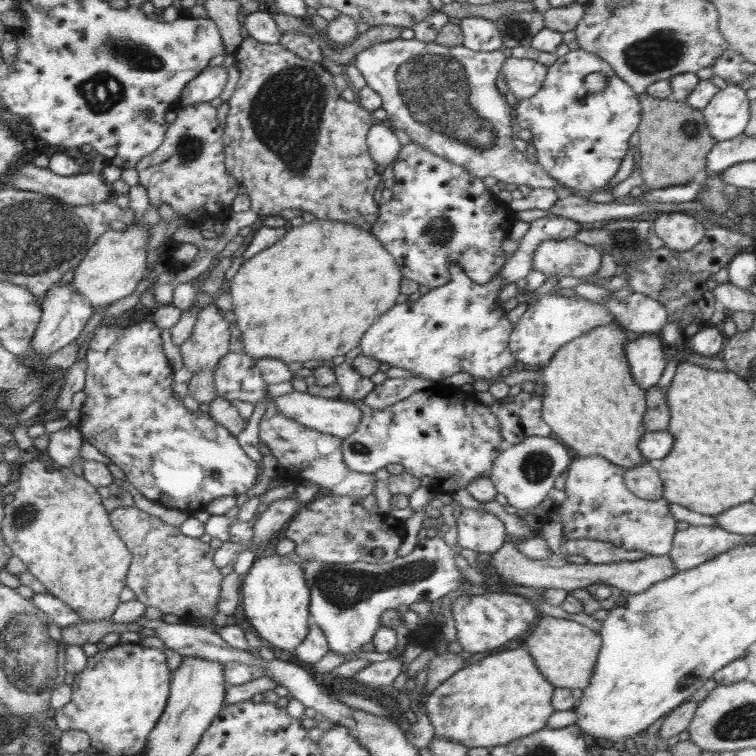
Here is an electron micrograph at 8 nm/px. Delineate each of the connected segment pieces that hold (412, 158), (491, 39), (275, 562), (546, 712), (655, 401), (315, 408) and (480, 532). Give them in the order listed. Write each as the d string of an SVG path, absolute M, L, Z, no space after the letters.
M417 142L401 145L393 169L396 181L392 186L394 196L390 202L380 204L380 217L370 233L392 254L402 276L418 282L423 290L442 287L451 279L448 262L452 260L454 264L459 263L472 282L488 284L507 261L509 255L502 251L501 242L507 238L512 224L519 221L517 212L500 200L492 189L488 191L484 180L473 176L464 167L426 151Z
M468 16L460 21L459 26L463 32L462 46L482 52L505 50L500 31L494 21Z
M278 552L268 557L256 557L238 592L239 606L243 607L248 622L258 632L262 642L269 647L291 652L308 635L311 590L304 578L304 569L293 554L283 555Z
M522 647L486 656L472 666L464 666L426 696L425 713L434 727L436 737L463 743L468 748L489 748L511 743L546 727L548 717L556 712L550 703L552 696L554 686L544 679L528 650Z
M652 386L646 390L646 412L644 413L644 429L648 431L667 431L670 422L670 411L667 403L667 389Z
M288 392L275 399L275 405L280 414L304 424L308 428L317 432L336 436L338 439L346 439L356 431L357 425L361 421L361 410L354 401L343 400L342 398L330 399L312 396L307 392Z
M461 508L456 522L458 544L462 548L476 550L482 557L496 552L505 543L507 532L504 523L495 514Z

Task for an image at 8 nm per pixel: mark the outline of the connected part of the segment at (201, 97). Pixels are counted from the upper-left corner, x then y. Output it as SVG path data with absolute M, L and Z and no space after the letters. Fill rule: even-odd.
M222 65L206 67L183 88L178 107L210 102L214 98L218 98L226 86L227 76L228 73Z

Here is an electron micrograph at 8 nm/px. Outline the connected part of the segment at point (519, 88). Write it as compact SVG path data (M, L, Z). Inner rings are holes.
M508 54L501 71L508 88L519 102L534 96L541 89L547 66L533 59L514 58Z

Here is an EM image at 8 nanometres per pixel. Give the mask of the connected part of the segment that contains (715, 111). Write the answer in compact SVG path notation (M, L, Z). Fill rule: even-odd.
M728 85L712 97L701 110L710 134L725 141L745 132L749 118L749 98L738 85Z

